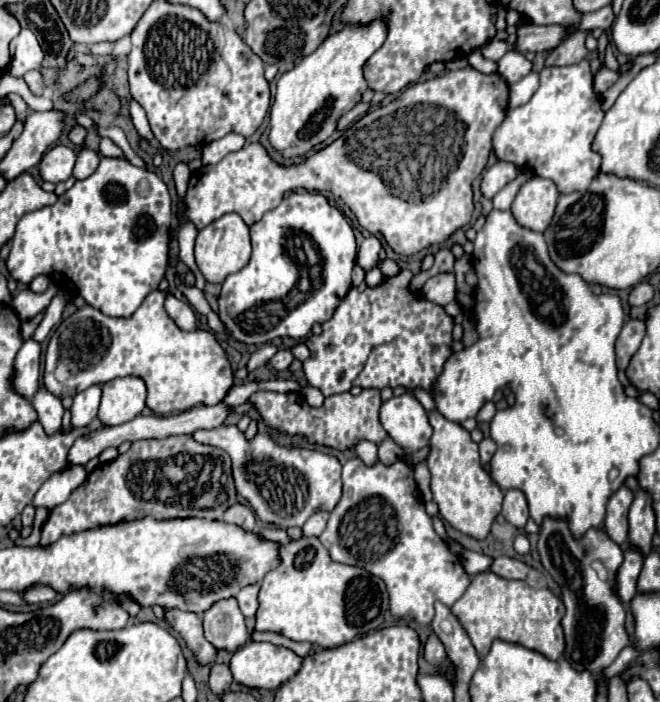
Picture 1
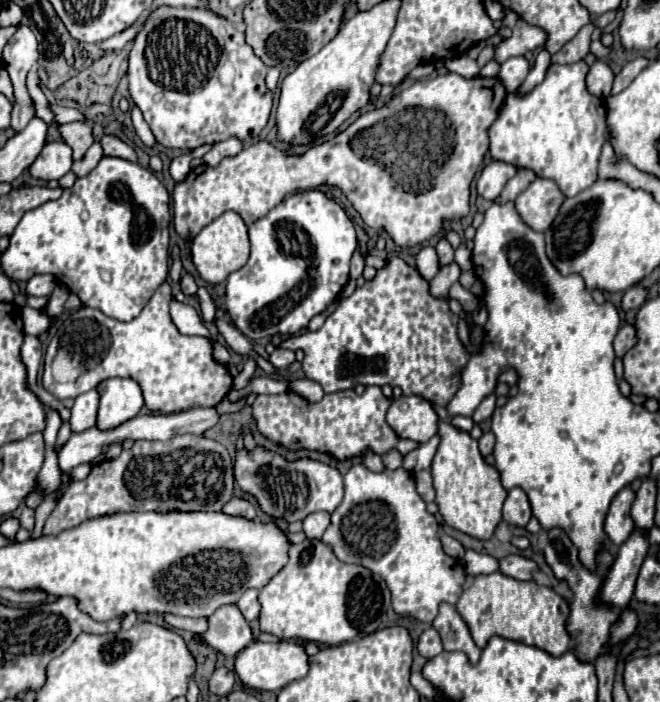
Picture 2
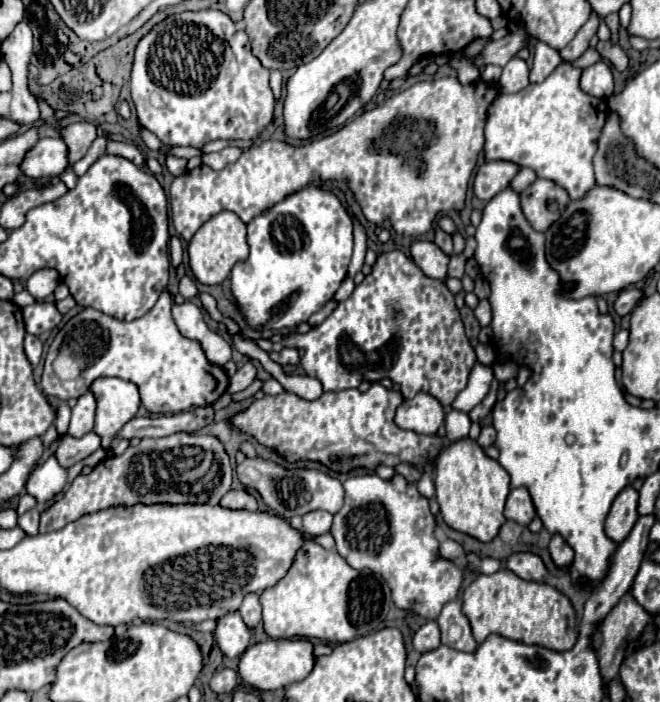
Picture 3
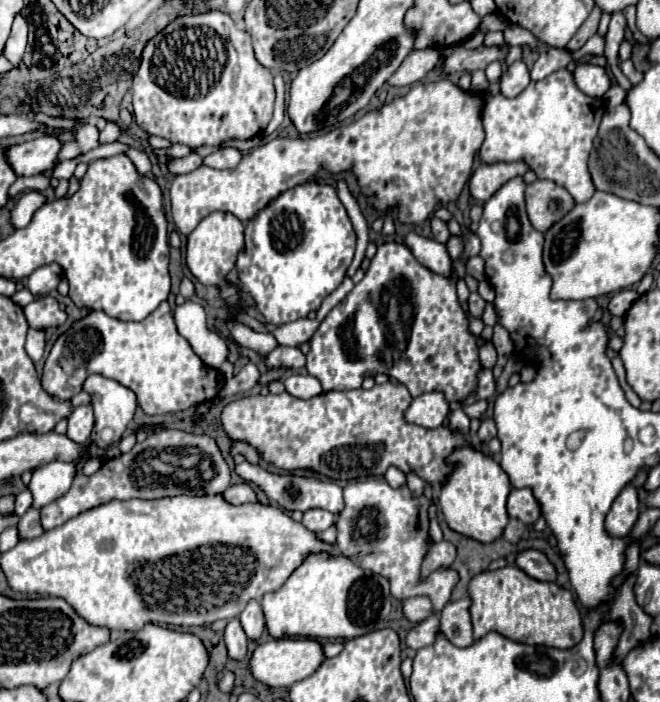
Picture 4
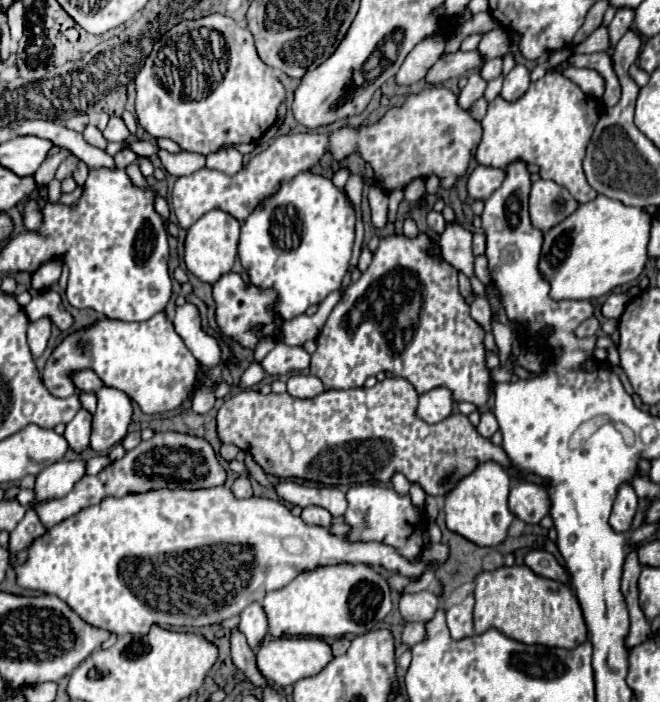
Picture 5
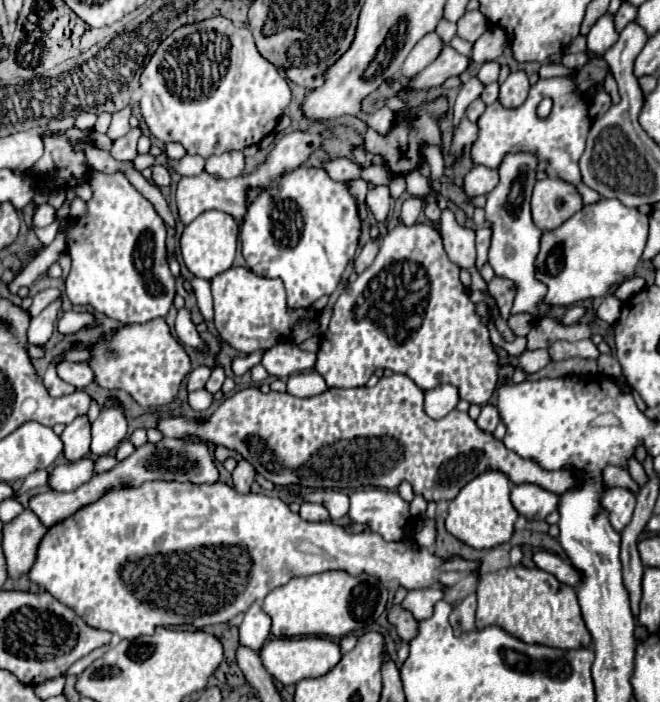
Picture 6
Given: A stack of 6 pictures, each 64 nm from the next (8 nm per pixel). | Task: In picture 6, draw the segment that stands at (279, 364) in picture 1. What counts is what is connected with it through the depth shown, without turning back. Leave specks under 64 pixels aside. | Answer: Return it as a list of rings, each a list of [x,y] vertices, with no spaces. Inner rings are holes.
[[[280,342],[264,352],[262,366],[276,378],[288,378],[294,372],[312,370],[316,366],[316,354],[302,352],[292,342]]]

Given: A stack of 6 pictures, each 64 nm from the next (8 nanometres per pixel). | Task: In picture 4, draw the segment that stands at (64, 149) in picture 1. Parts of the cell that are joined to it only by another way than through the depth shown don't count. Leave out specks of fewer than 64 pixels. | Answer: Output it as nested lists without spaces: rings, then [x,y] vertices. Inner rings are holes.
[[[40,136],[6,148],[6,160],[18,176],[34,176],[54,166],[60,142],[52,136]]]

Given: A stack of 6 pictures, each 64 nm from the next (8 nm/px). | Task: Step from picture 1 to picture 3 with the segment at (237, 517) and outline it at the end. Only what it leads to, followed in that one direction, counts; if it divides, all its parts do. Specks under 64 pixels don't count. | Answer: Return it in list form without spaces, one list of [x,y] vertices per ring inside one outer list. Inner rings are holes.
[[[240,488],[240,490],[230,490],[230,492],[220,500],[220,504],[226,506],[226,508],[232,508],[232,510],[238,510],[238,508],[256,510],[256,498],[254,498],[248,490],[244,490],[244,488]]]

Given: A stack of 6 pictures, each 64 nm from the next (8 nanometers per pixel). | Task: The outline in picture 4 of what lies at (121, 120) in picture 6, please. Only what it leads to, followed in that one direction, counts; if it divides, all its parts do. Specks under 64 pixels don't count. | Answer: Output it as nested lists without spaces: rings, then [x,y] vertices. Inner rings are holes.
[[[108,122],[106,128],[100,132],[100,144],[106,144],[106,142],[116,142],[120,136],[122,136],[122,128],[116,124],[116,122]]]

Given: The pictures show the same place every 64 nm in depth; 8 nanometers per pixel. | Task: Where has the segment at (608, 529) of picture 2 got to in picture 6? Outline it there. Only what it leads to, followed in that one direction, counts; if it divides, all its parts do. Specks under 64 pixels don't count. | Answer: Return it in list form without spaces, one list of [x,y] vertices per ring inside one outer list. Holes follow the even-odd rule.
[[[614,488],[614,490],[604,492],[604,498],[600,498],[600,502],[604,502],[604,510],[608,510],[608,518],[612,522],[612,528],[616,532],[622,532],[622,528],[632,518],[636,496],[630,490]]]

